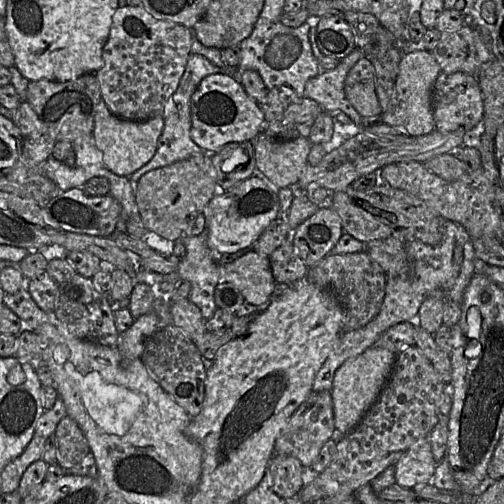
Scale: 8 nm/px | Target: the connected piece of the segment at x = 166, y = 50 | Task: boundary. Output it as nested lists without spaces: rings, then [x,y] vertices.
[[[142,5],[119,6],[103,47],[104,65],[95,75],[102,100],[125,120],[142,121],[161,115],[177,89],[191,54],[192,30],[150,14]]]

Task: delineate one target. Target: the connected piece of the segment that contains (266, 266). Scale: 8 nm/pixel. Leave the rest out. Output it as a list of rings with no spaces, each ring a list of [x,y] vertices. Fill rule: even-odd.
[[[250,250],[235,261],[226,264],[221,283],[228,281],[243,295],[245,302],[264,304],[275,287],[269,257]]]

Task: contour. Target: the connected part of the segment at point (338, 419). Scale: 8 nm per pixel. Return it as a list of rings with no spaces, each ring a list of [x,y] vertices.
[[[371,346],[358,356],[345,361],[337,369],[330,392],[335,429],[342,435],[356,427],[376,401],[393,370],[397,354],[388,349]]]

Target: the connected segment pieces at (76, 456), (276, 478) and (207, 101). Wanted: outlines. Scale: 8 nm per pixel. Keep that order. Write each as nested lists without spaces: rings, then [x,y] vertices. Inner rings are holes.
[[[68,415],[58,423],[54,435],[57,442],[57,463],[64,469],[73,468],[91,452],[84,432]]]
[[[273,455],[268,470],[274,492],[284,500],[298,496],[303,488],[303,468],[301,462],[292,456]]]
[[[229,72],[208,75],[201,80],[190,103],[192,140],[206,153],[219,151],[231,142],[253,141],[264,130],[264,115],[245,91],[238,77]]]

